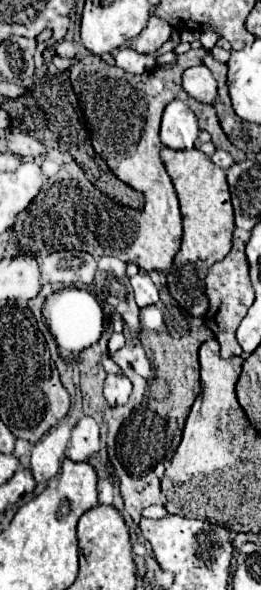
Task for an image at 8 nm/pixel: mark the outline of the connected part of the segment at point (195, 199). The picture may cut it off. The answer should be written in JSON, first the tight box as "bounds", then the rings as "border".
{"bounds":[161,150,233,316],"border":[[[161,150],[161,160],[165,164],[167,174],[175,186],[181,216],[183,216],[183,242],[181,250],[173,260],[173,268],[167,274],[167,286],[171,296],[177,304],[187,310],[191,316],[203,316],[209,308],[205,298],[205,276],[207,270],[217,262],[223,260],[231,250],[233,238],[233,206],[231,194],[225,180],[225,170],[215,166],[201,150]]]}

